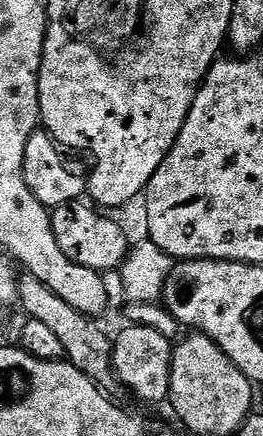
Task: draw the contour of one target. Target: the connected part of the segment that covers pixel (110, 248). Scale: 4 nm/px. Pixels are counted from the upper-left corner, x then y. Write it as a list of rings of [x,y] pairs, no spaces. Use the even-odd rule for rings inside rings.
[[[83,199],[72,200],[68,204],[53,208],[50,215],[54,242],[58,242],[66,258],[83,262],[87,268],[101,274],[109,274],[108,272],[112,271],[115,273],[124,263],[130,251],[130,241],[128,242],[123,226],[108,217],[111,215],[97,210]]]

